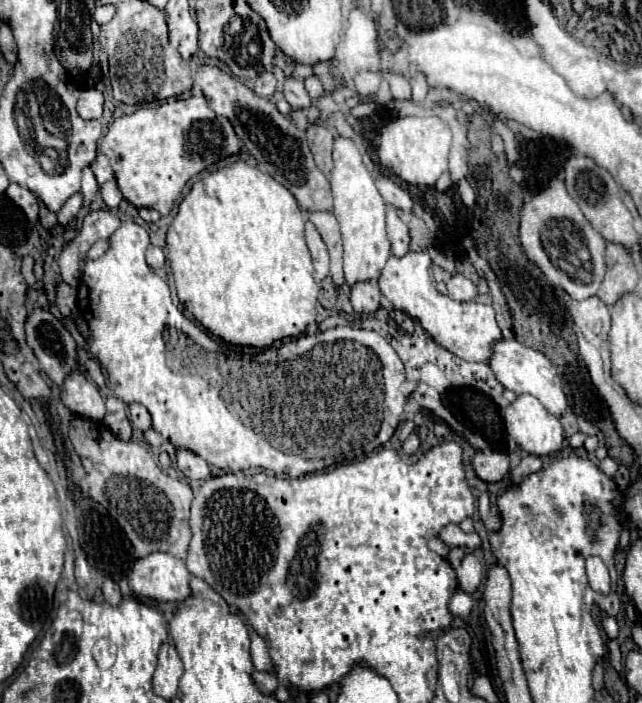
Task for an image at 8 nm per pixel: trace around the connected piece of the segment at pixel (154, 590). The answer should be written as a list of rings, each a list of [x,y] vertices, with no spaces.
[[[153,552],[135,560],[129,588],[135,596],[153,598],[161,602],[181,602],[189,590],[189,570],[185,562],[167,552]]]

